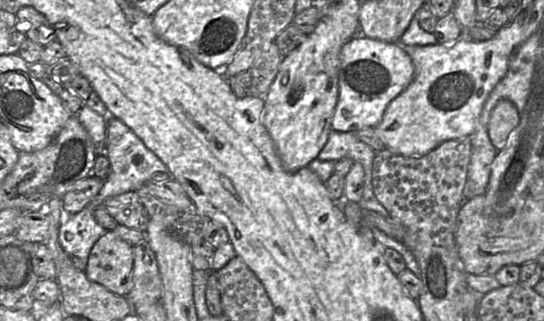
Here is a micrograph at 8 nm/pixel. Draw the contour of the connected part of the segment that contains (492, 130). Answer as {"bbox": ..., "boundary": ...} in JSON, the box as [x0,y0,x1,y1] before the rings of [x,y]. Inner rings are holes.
{"bbox":[487,99,520,151],"boundary":[[[502,99],[498,101],[490,114],[487,125],[488,137],[497,151],[501,151],[520,121],[520,116],[514,104]]]}

